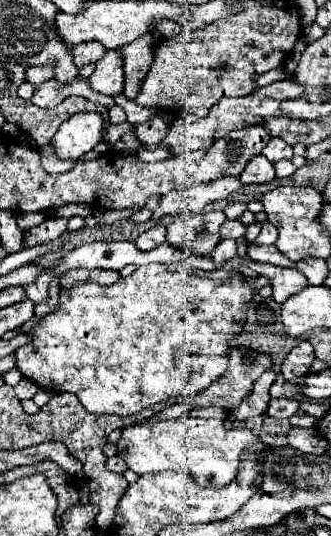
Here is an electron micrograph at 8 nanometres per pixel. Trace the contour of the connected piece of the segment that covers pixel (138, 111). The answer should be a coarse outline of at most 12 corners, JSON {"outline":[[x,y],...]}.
{"outline":[[123,94],[113,99],[127,110],[132,125],[149,120],[155,112],[169,122],[167,114],[157,108],[145,108]]}

